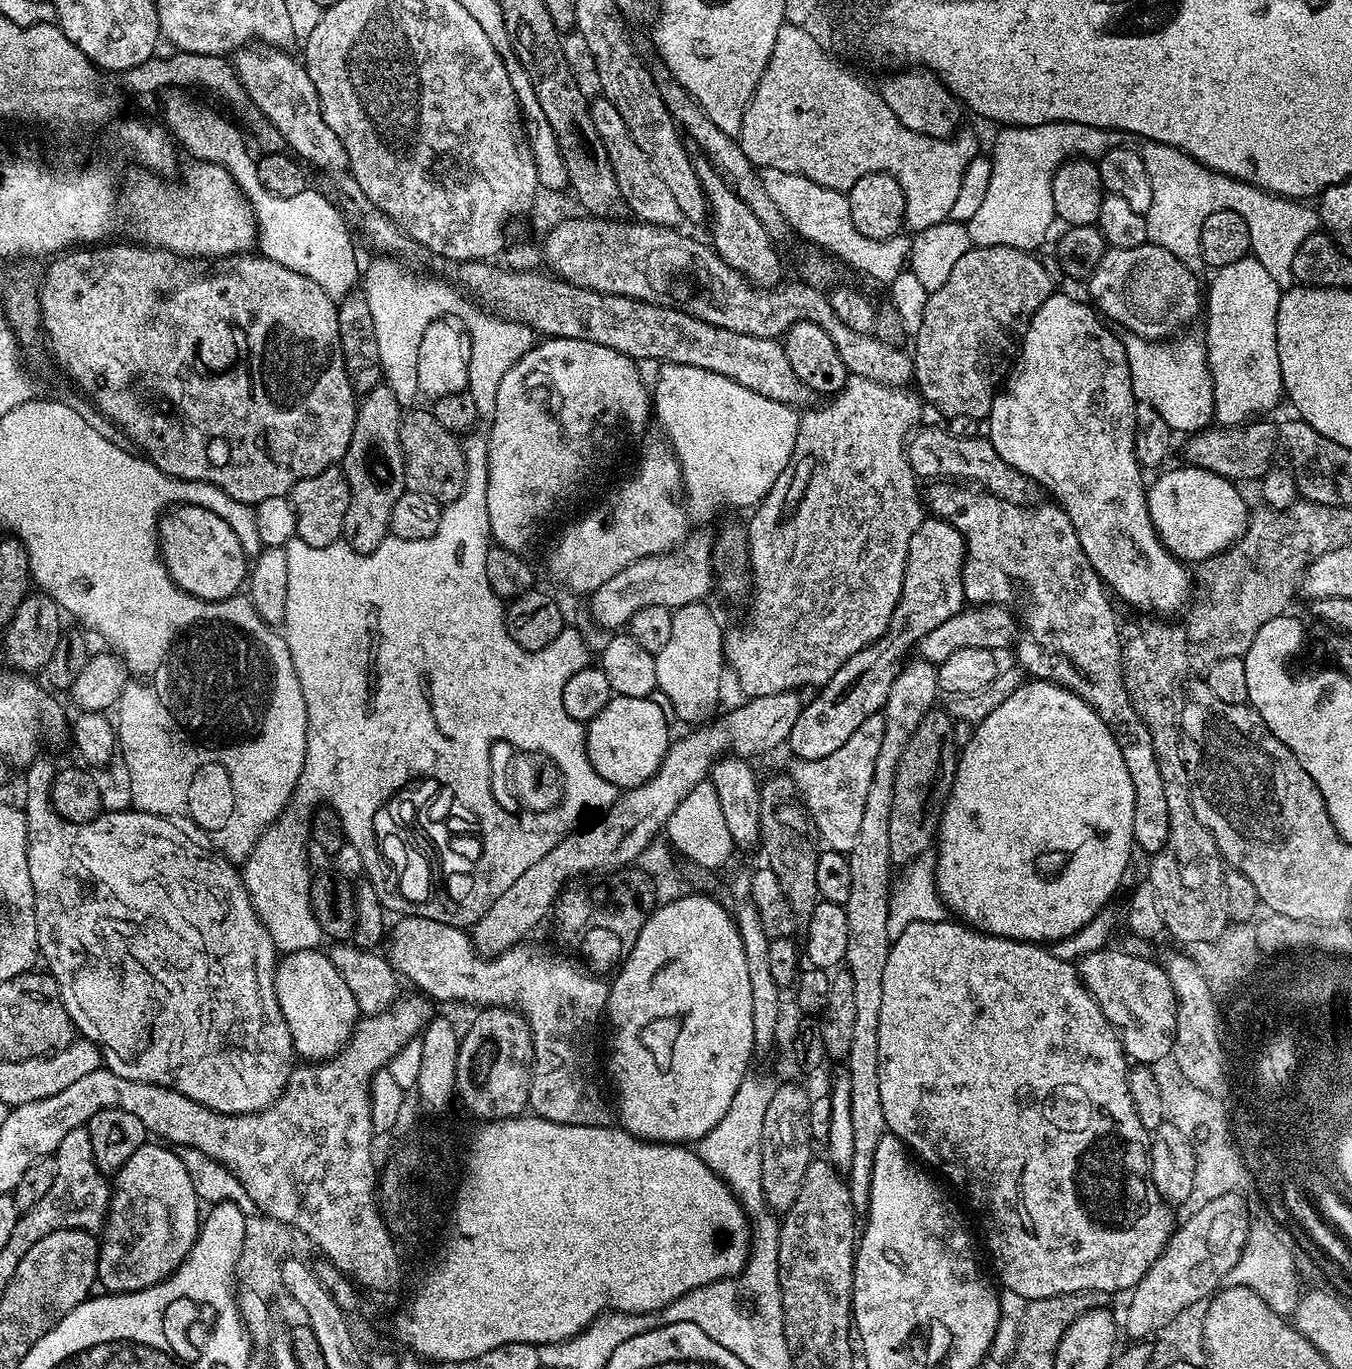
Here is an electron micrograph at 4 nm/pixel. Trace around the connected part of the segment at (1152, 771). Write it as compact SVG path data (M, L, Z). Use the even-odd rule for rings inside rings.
M936 482L929 488L932 489L926 492L926 504L931 515L954 526L964 539L965 601L972 606L1012 606L1012 603L1017 603L1015 611L1022 617L1022 631L1014 645L1015 663L1032 680L1048 680L1051 684L1078 694L1078 698L1082 698L1082 702L1089 704L1102 718L1102 722L1106 722L1110 734L1114 734L1114 742L1118 742L1118 750L1122 750L1130 782L1134 782L1132 839L1135 847L1145 848L1148 854L1159 852L1168 840L1168 811L1166 790L1154 754L1154 742L1150 742L1150 730L1146 730L1146 722L1142 722L1138 710L1134 710L1134 702L1130 702L1130 694L1124 685L1122 639L1120 628L1116 625L1116 612L1106 596L1108 592L1103 580L1090 566L1082 550L1069 516L1055 503L1029 509L1028 506L956 482Z

